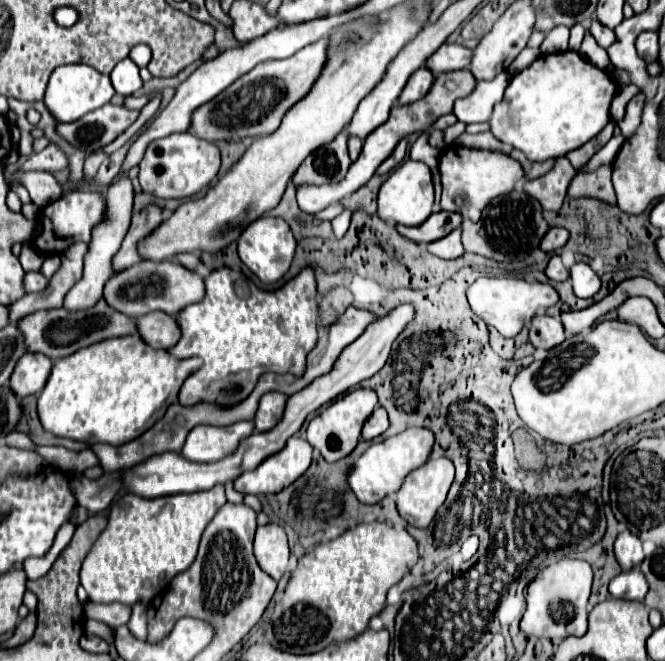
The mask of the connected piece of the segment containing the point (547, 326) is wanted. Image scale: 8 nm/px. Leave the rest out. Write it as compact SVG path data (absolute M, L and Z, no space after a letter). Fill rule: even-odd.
M540 314L532 318L532 326L530 326L530 342L536 348L544 348L550 350L558 344L562 344L566 338L564 326L558 318L552 318L548 314Z

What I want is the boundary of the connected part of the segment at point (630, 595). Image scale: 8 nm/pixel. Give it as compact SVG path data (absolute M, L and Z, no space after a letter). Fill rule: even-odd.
M632 568L628 572L620 572L610 582L610 594L612 598L626 598L626 600L644 600L648 592L648 584L638 568Z

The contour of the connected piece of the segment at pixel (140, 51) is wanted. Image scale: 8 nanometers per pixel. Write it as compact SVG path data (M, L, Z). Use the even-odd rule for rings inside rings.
M138 44L138 46L132 48L130 58L136 62L138 68L146 68L148 62L150 62L150 58L152 58L152 54L150 54L150 48L146 44Z

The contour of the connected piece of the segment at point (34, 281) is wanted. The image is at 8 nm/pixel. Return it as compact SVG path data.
M26 272L26 278L24 278L26 292L42 292L46 290L46 284L48 284L48 278L42 272Z

